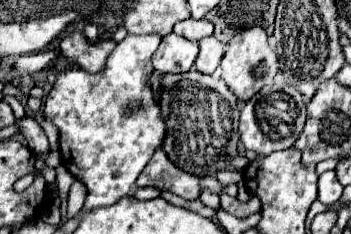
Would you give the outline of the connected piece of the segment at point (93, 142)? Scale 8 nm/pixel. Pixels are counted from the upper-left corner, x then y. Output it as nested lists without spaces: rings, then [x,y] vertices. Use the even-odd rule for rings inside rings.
[[[127,35],[115,45],[99,73],[87,73],[81,67],[69,67],[55,75],[51,93],[45,99],[45,117],[59,129],[59,151],[67,171],[87,187],[87,201],[83,211],[113,205],[117,199],[129,195],[143,167],[165,141],[165,121],[161,119],[159,101],[151,89],[151,55],[161,43],[161,35]]]

